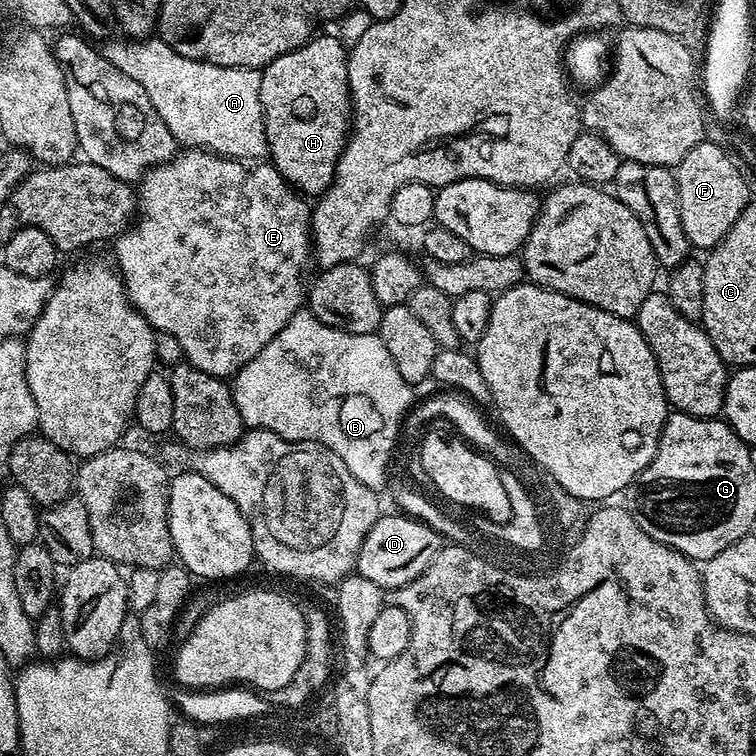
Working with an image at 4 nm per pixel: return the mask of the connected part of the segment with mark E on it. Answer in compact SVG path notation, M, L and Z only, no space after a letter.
M185 147L177 151L171 160L154 165L140 177L136 210L134 223L127 232L120 233L114 240L114 264L124 282L124 291L128 294L129 302L148 319L148 323L157 333L174 334L174 338L182 342L184 360L198 370L211 376L231 377L251 362L280 333L282 326L286 326L286 322L295 312L301 311L306 300L306 280L304 284L303 276L308 268L308 260L310 264L312 252L312 213L309 201L299 191L293 190L287 180L280 177L280 171L271 162L233 160L231 156L218 156L202 148Z

